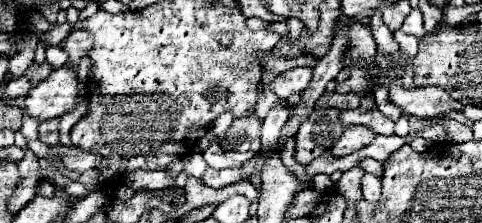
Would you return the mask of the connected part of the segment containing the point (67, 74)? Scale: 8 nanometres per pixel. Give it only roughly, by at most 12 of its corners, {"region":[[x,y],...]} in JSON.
{"region":[[70,65],[30,89],[26,109],[44,121],[76,103],[78,77]]}

